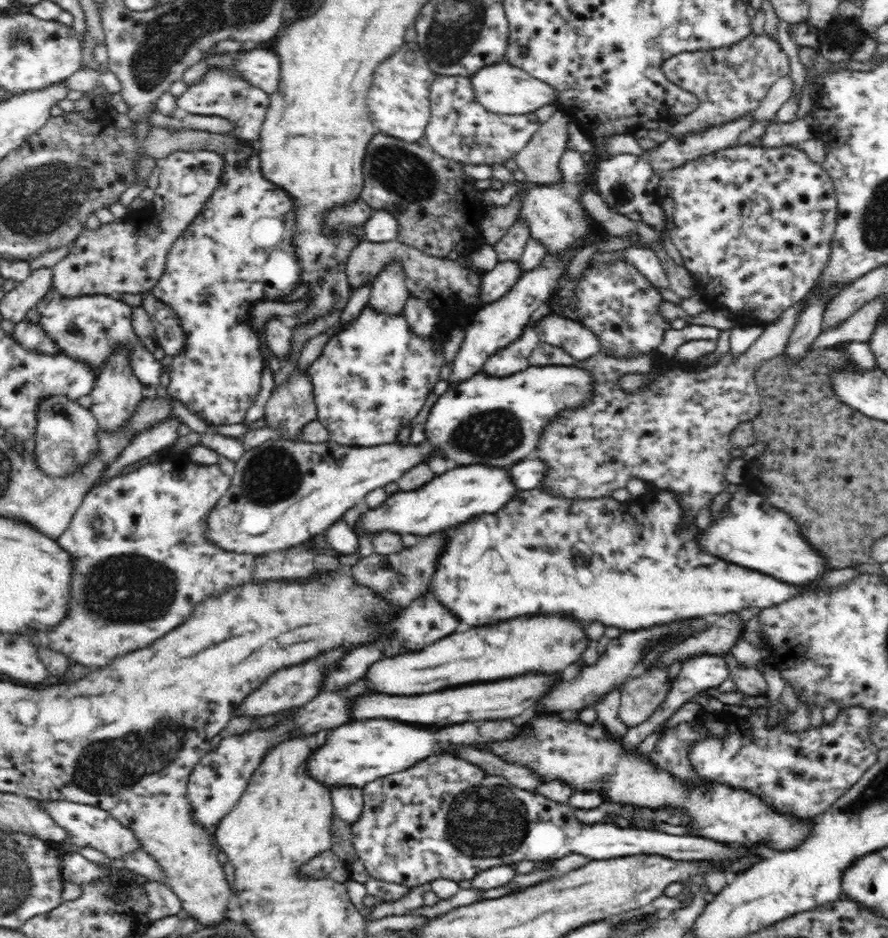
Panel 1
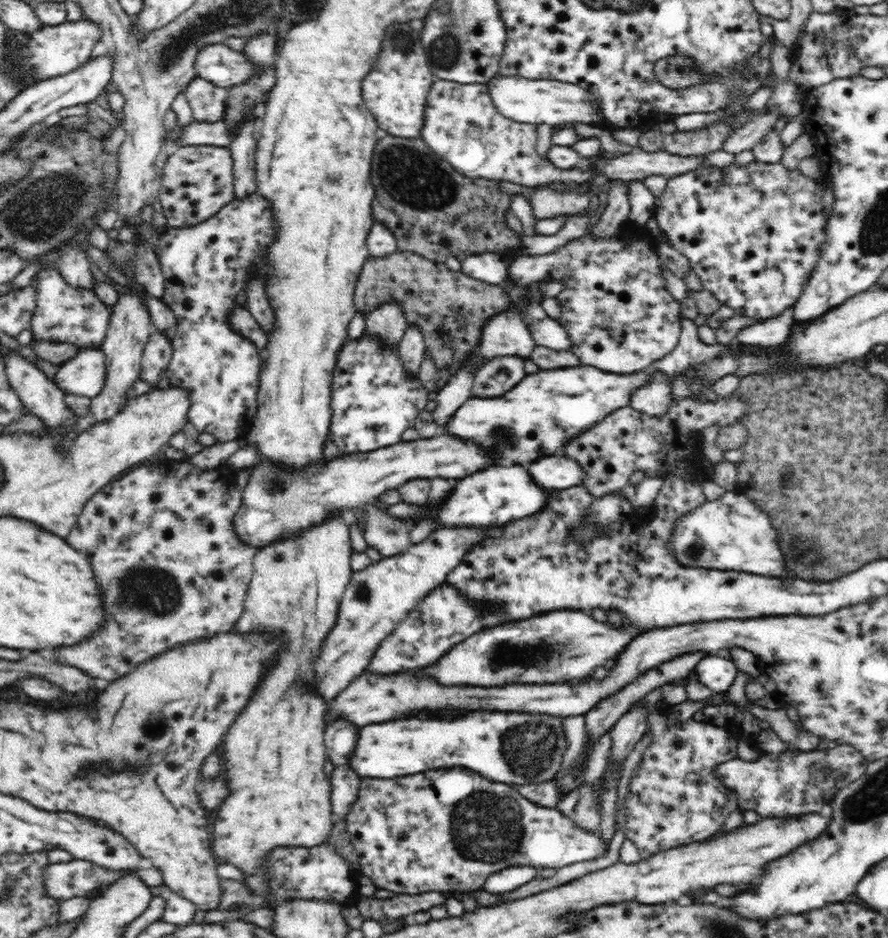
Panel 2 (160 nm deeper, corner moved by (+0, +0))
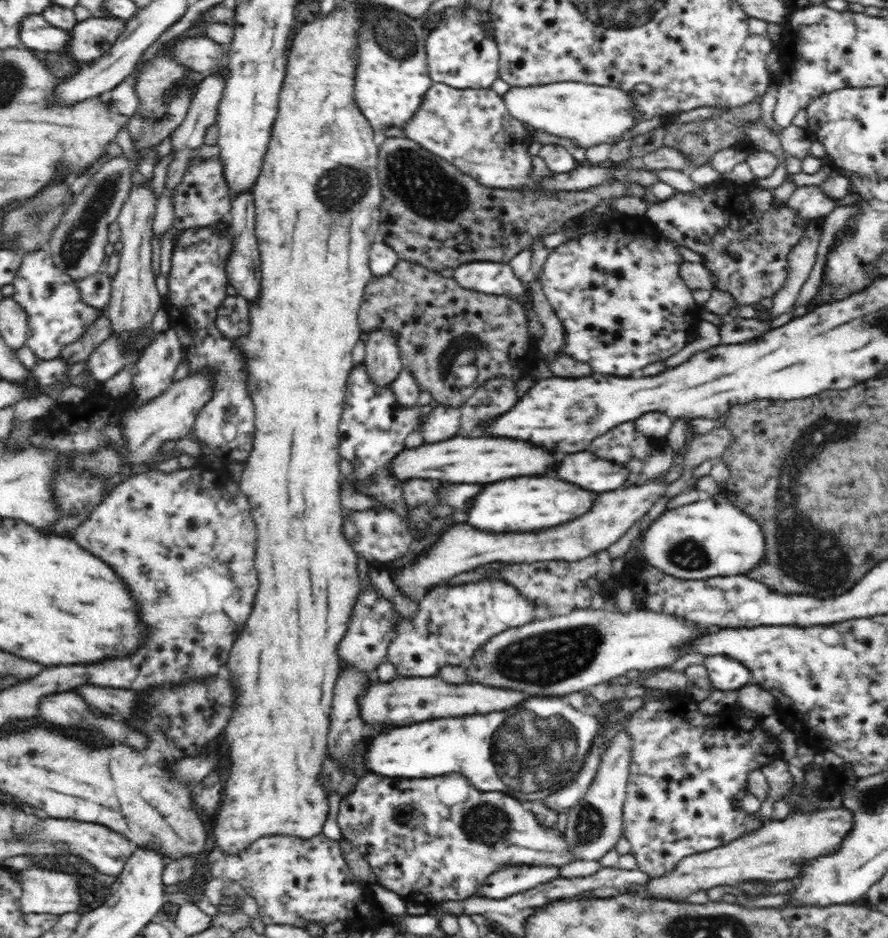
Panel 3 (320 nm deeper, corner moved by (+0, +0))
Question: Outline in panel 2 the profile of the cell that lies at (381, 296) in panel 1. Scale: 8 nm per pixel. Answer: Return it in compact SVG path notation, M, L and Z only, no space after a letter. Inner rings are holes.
M395 300L380 304L376 310L368 312L365 325L365 334L391 348L399 348L399 342L408 328L402 307Z

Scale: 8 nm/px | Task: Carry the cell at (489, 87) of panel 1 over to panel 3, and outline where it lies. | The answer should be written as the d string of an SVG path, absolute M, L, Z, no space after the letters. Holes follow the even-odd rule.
M556 82L544 86L512 86L502 96L506 109L521 123L530 124L541 132L560 138L570 138L575 146L592 148L598 144L614 144L636 126L634 99L628 93L614 87L582 82Z

